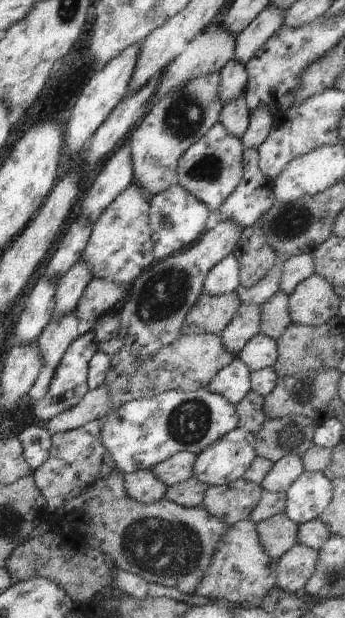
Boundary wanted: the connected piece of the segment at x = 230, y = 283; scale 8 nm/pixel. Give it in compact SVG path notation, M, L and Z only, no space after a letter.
M235 253L219 261L206 276L202 293L221 296L235 291L240 285L239 261Z

